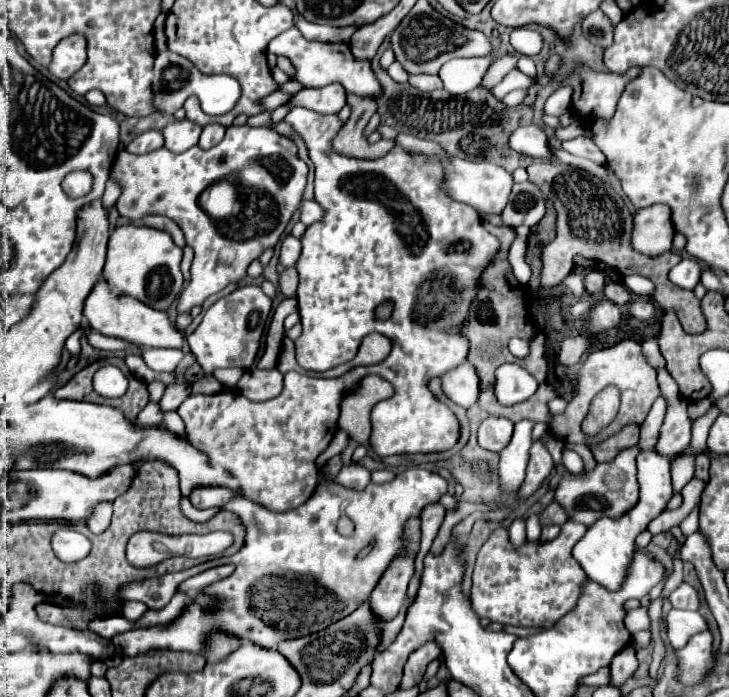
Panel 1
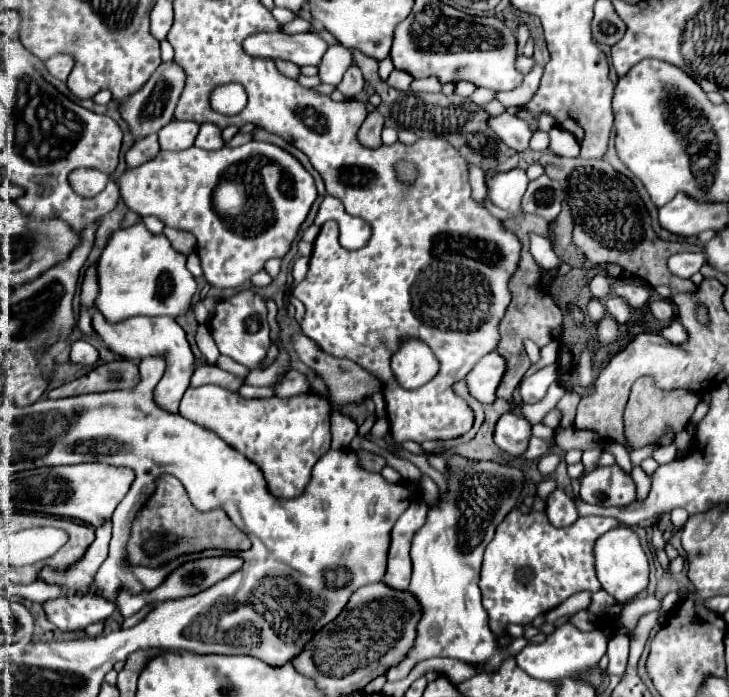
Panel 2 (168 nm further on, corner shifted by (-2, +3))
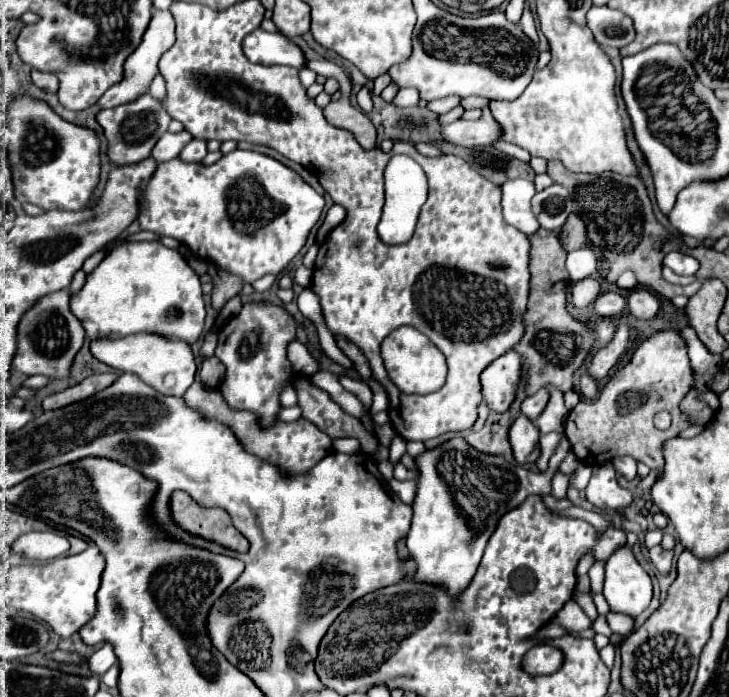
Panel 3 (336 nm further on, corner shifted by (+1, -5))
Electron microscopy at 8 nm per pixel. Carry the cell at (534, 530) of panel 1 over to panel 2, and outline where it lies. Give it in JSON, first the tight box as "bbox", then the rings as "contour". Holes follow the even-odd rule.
{"bbox":[536,477,556,502],"contour":[[[548,477],[547,480],[545,478],[538,485],[536,487],[536,494],[546,502],[549,494],[556,488],[556,481]]]}

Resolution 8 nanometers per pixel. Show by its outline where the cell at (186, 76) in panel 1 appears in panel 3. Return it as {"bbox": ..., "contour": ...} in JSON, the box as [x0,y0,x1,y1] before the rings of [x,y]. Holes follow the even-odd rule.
{"bbox":[97,92,171,166],"contour":[[[145,92],[145,96],[139,96],[137,100],[133,100],[133,104],[121,104],[117,108],[101,110],[97,114],[97,122],[103,126],[103,132],[109,140],[109,148],[107,148],[109,160],[115,162],[117,166],[123,166],[123,164],[139,162],[145,156],[151,156],[155,142],[167,132],[171,116],[167,114],[167,110],[159,100],[153,100],[153,96]]]}

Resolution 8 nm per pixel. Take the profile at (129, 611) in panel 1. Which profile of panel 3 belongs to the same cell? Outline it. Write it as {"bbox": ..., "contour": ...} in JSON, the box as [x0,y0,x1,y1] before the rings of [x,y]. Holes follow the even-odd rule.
{"bbox":[89,644,115,676],"contour":[[[105,644],[89,658],[89,668],[93,674],[103,676],[113,666],[113,662],[115,662],[115,650],[111,644]]]}

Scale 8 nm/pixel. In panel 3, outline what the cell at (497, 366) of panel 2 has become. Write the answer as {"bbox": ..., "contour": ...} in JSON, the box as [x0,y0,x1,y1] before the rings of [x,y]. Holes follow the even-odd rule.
{"bbox":[481,350,521,412],"contour":[[[513,350],[505,352],[497,360],[493,360],[489,368],[485,368],[485,372],[481,374],[481,396],[489,410],[505,412],[511,406],[519,382],[519,372],[521,358]]]}

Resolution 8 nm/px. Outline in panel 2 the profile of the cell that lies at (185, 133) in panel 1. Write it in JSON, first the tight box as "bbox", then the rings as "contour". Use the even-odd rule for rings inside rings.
{"bbox":[158,120,198,150],"contour":[[[174,120],[170,124],[166,124],[160,132],[158,132],[158,142],[162,150],[186,150],[194,144],[194,138],[198,134],[198,124],[196,122],[180,122]]]}

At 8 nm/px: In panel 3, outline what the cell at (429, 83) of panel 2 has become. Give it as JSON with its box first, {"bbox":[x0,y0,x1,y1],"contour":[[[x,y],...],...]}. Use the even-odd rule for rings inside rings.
{"bbox":[393,88,421,108],"contour":[[[403,88],[403,90],[399,90],[397,96],[393,98],[393,104],[405,108],[405,106],[417,106],[419,100],[421,100],[421,98],[419,98],[419,92],[417,92],[415,88]]]}

